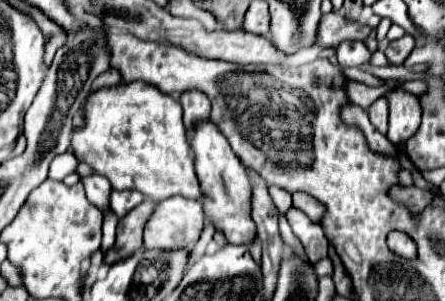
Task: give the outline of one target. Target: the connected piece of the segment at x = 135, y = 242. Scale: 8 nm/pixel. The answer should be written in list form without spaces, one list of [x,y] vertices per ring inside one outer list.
[[[144,201],[118,221],[116,243],[108,253],[104,253],[104,265],[112,265],[124,257],[130,257],[142,247],[142,231],[148,217],[152,215],[152,209],[154,201]]]

